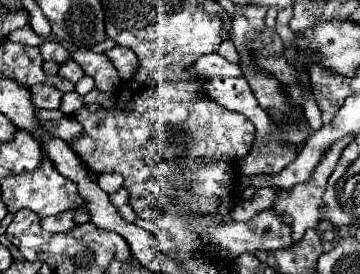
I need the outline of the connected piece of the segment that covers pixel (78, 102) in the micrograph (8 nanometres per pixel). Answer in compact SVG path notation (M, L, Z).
M73 91L73 93L67 93L67 95L63 95L61 97L61 107L59 107L59 111L63 111L65 115L73 115L77 109L81 109L85 103L83 103L83 97L77 93L77 91Z

